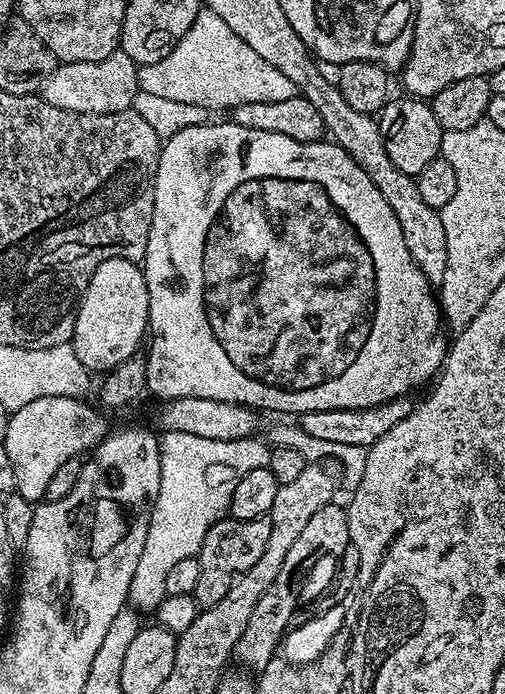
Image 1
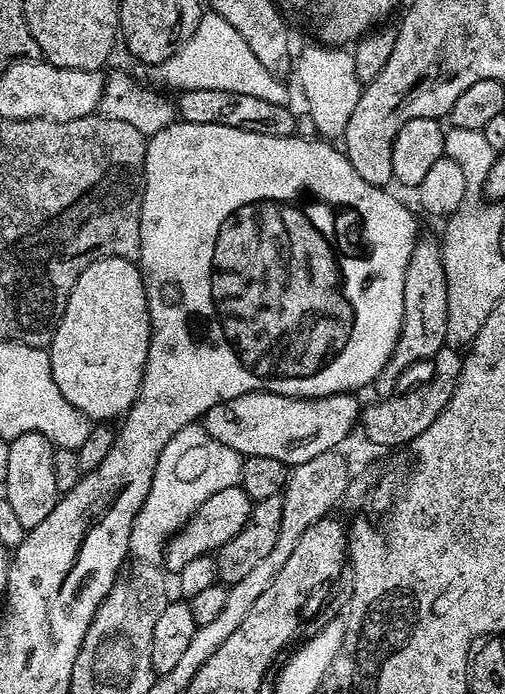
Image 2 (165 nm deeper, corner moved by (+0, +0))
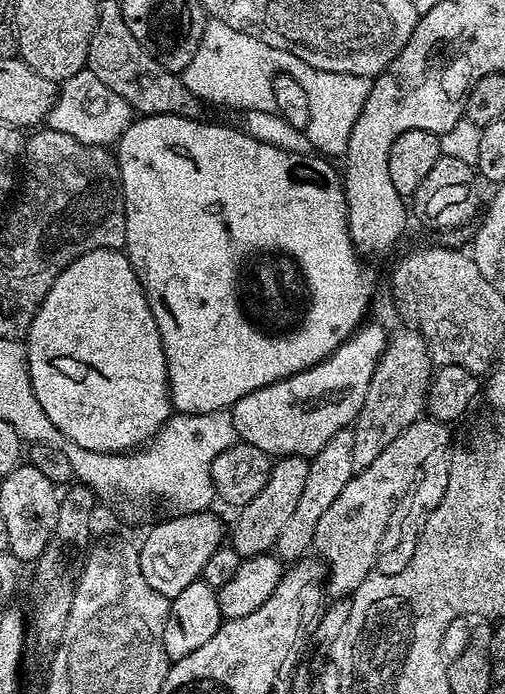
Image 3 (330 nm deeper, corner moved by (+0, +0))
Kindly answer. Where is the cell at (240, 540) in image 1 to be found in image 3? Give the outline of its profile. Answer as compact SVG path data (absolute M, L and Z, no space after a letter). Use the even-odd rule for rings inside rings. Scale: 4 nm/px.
M282 456L273 463L270 478L266 486L262 486L258 498L254 498L246 507L239 509L235 513L236 521L232 526L230 524L230 547L238 550L241 558L262 556L275 549L287 520L298 507L309 474L310 463L302 456Z

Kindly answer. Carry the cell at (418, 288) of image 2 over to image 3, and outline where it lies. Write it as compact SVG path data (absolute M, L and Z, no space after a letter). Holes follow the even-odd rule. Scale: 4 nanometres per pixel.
M404 326L401 332L392 332L382 358L376 360L374 378L370 378L370 390L366 390L366 402L351 425L354 438L353 469L370 466L406 426L421 419L426 408L428 385L434 375L432 355L428 352L428 343L411 326Z

